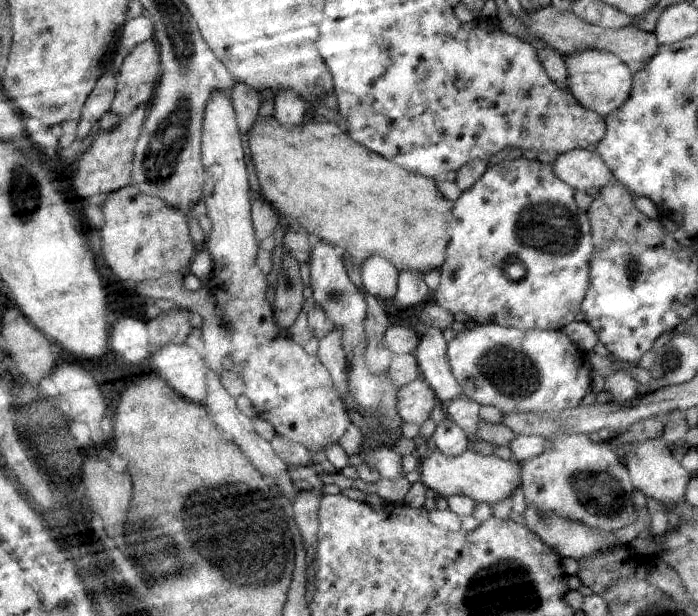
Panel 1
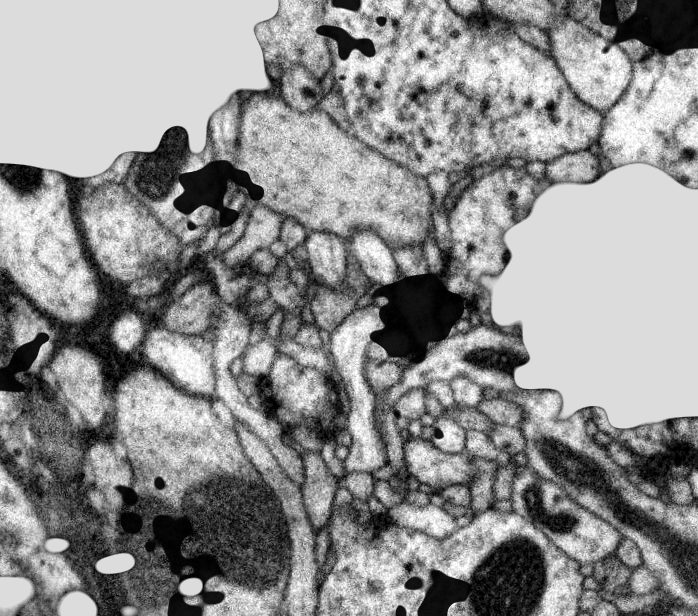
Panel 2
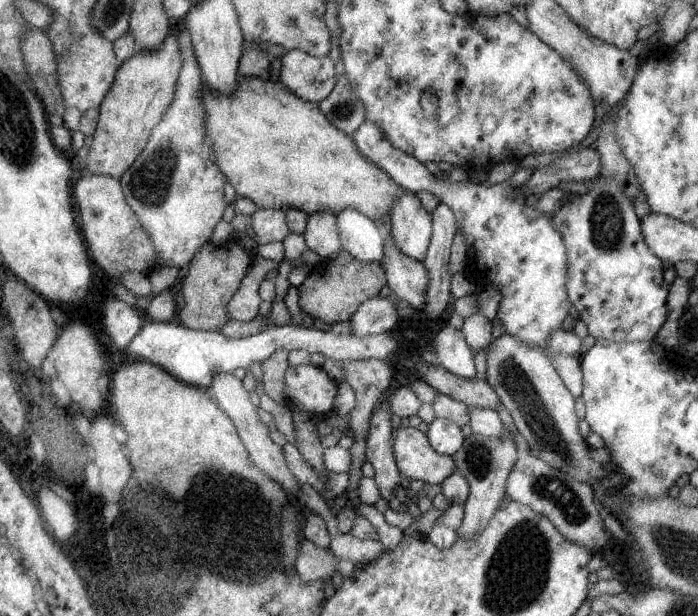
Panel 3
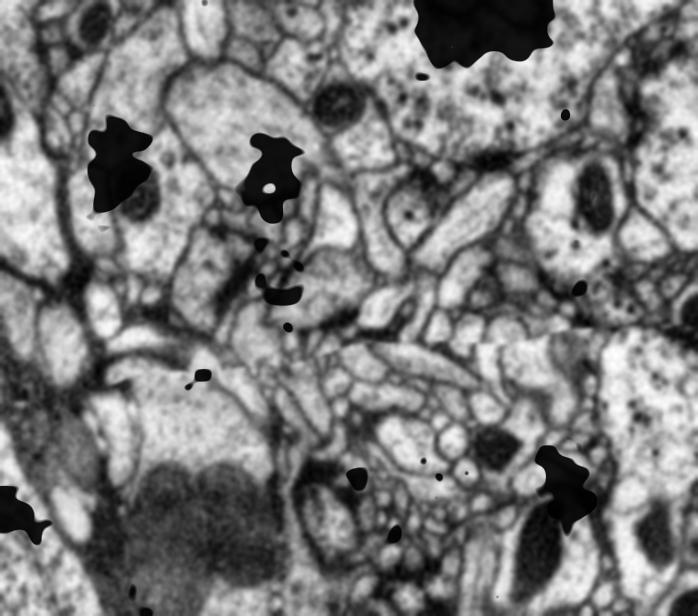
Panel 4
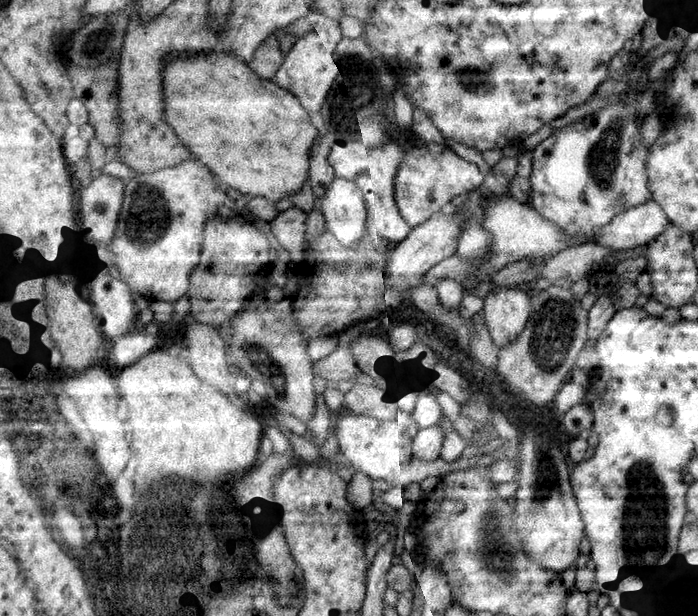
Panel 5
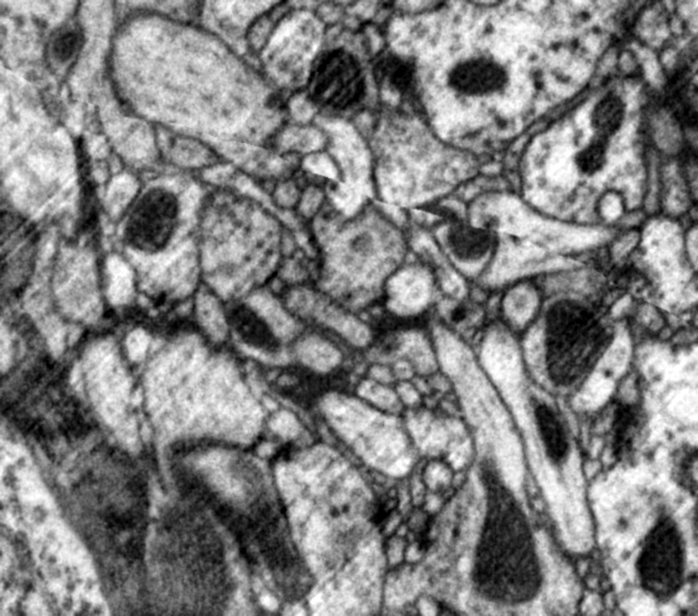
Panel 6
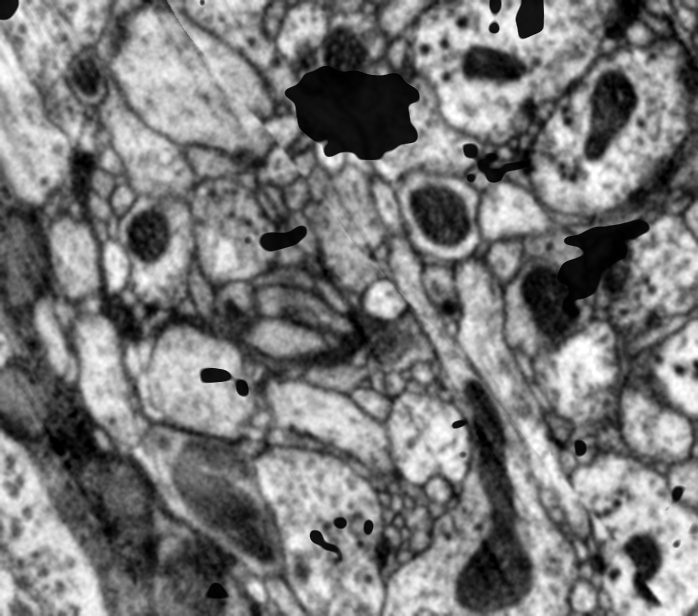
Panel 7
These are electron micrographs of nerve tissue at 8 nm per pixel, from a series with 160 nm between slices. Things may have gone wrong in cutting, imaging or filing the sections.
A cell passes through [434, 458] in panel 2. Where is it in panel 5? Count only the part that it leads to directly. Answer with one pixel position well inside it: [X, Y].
[380, 450]

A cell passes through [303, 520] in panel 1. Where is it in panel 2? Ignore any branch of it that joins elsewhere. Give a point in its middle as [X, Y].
[319, 495]

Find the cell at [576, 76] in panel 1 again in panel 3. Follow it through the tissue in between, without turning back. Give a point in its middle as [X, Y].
[610, 73]

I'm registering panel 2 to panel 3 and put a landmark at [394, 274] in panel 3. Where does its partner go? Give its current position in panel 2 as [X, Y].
[394, 274]

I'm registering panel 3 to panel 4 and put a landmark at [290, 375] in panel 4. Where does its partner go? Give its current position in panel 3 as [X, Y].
[278, 376]

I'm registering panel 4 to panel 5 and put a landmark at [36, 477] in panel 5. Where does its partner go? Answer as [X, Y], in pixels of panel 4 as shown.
[46, 465]

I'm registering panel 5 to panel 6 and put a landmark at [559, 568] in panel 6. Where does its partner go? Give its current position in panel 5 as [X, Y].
[543, 552]

